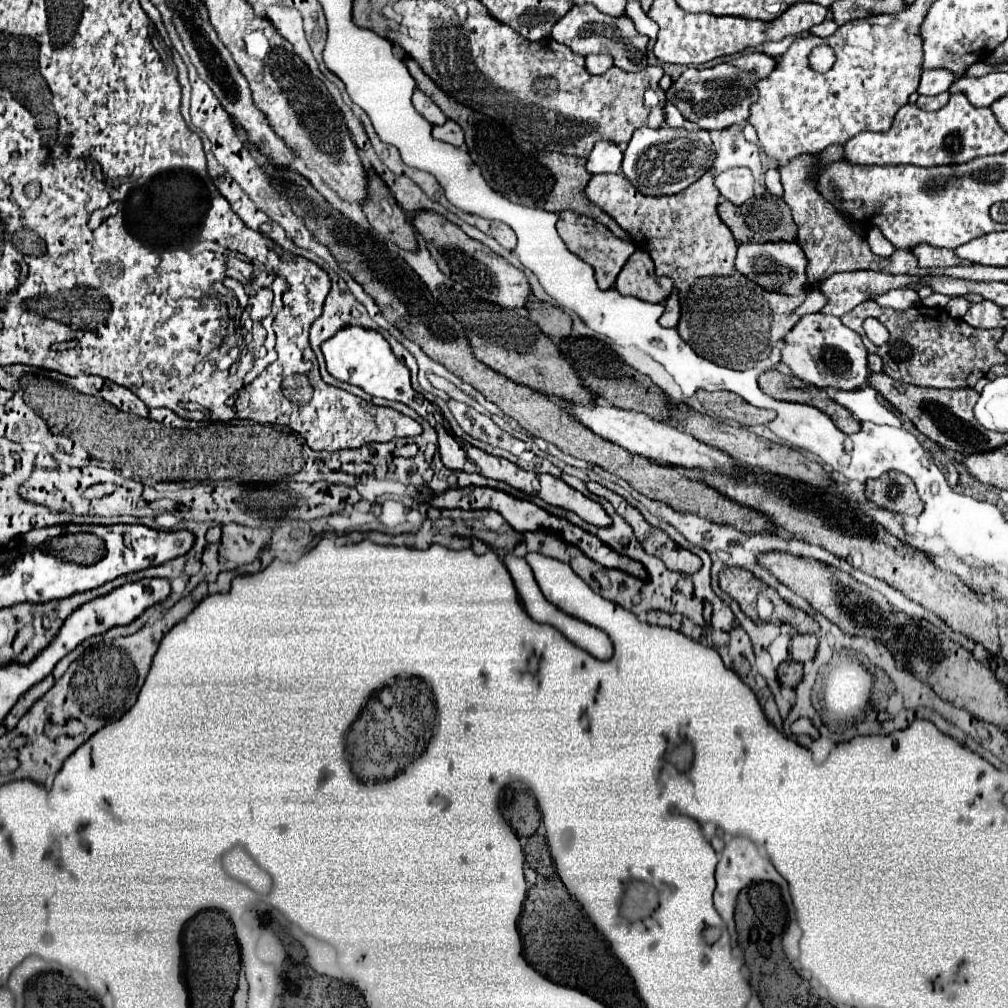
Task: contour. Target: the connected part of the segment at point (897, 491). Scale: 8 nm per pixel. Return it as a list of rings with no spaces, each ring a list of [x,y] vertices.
[[[885,472],[877,480],[867,480],[865,496],[869,502],[889,512],[911,516],[919,516],[923,512],[923,502],[913,480],[901,472]]]

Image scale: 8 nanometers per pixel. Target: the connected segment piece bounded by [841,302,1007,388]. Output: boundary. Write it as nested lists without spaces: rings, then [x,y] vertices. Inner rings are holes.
[[[863,302],[855,310],[843,314],[841,322],[845,326],[849,326],[851,330],[855,330],[857,334],[861,334],[867,352],[881,356],[883,372],[887,376],[891,376],[893,380],[899,380],[899,382],[909,382],[909,384],[915,384],[915,386],[929,386],[929,388],[965,388],[969,372],[973,372],[973,370],[987,372],[995,364],[1007,364],[1007,358],[1003,358],[1003,354],[999,354],[999,350],[995,346],[997,340],[1003,336],[1001,328],[995,328],[995,330],[975,330],[975,328],[967,326],[965,320],[953,318],[953,316],[949,316],[941,308],[915,306],[915,308],[899,312],[899,310],[893,310],[893,308],[881,308],[877,302]],[[865,318],[877,318],[889,330],[891,336],[889,336],[889,340],[883,346],[875,346],[865,336],[865,332],[863,332],[863,320]]]

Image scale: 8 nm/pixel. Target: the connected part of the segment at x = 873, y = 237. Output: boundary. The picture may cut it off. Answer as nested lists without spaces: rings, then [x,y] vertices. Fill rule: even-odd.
[[[871,230],[871,232],[867,234],[867,242],[869,242],[871,250],[873,250],[875,254],[879,254],[881,258],[889,258],[889,256],[895,252],[895,246],[893,246],[887,238],[883,238],[883,234],[877,232],[877,230]]]

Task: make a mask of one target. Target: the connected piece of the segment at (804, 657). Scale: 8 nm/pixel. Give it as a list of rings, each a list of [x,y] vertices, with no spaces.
[[[795,634],[789,646],[791,658],[801,664],[813,660],[815,650],[817,650],[817,638],[813,634]]]

